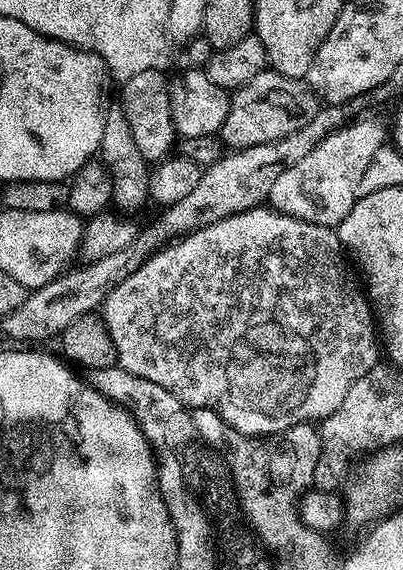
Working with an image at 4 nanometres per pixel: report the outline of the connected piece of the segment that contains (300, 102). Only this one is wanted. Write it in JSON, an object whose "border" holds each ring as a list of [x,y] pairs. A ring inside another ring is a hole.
{"border":[[[270,71],[268,75],[265,72],[255,74],[251,82],[247,82],[232,93],[227,122],[223,122],[219,133],[220,139],[233,150],[258,146],[263,140],[261,131],[264,130],[265,124],[261,119],[265,116],[265,107],[268,104],[277,111],[277,129],[271,132],[272,139],[281,139],[299,130],[314,118],[319,109],[319,97],[304,79],[285,76],[282,72],[275,71]],[[265,87],[273,88],[269,100],[265,97]]]}

